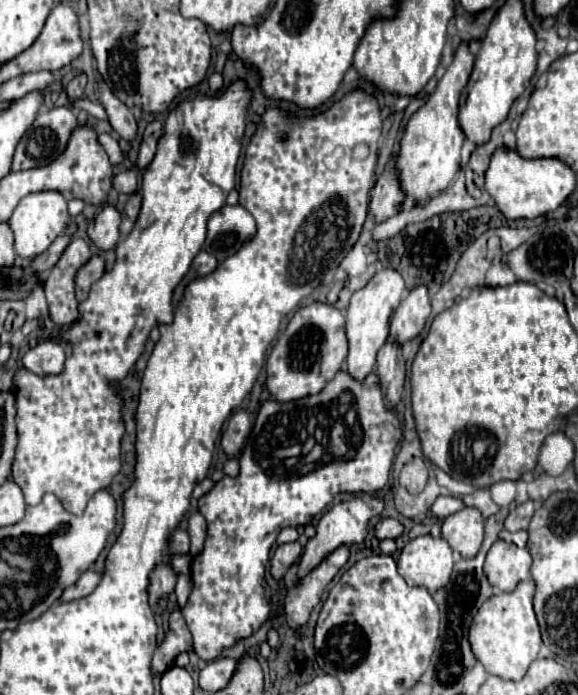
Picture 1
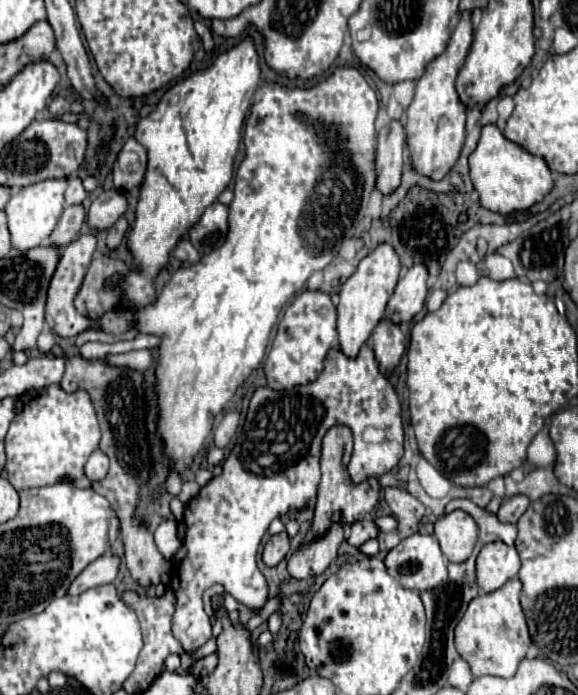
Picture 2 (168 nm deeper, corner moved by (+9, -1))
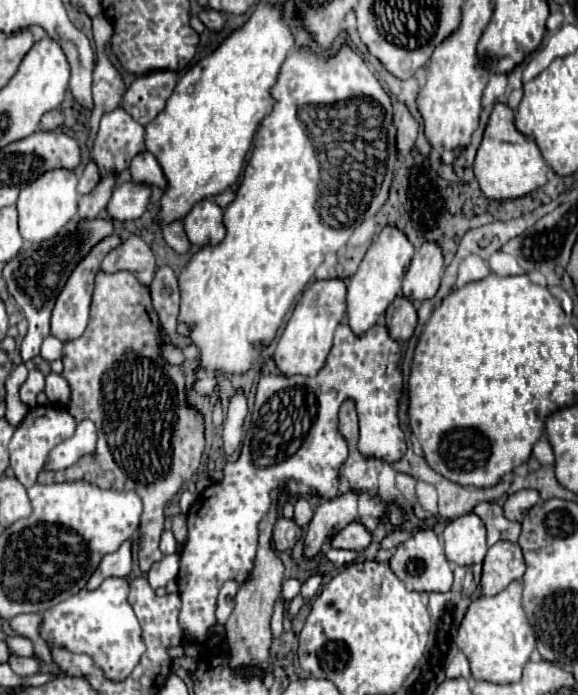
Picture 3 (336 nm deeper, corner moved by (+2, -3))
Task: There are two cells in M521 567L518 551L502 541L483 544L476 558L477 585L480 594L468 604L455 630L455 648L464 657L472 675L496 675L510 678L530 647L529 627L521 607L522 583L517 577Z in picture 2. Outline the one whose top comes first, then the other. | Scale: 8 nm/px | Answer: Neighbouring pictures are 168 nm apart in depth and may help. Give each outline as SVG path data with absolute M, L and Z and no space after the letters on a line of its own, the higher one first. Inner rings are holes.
M502 541L483 544L476 558L477 585L480 592L492 593L518 576L521 560L514 546Z
M514 577L492 593L480 592L470 601L464 616L457 624L455 648L470 665L474 678L483 677L482 675L513 677L520 662L526 657L530 635L520 603L521 591L522 583L518 577Z

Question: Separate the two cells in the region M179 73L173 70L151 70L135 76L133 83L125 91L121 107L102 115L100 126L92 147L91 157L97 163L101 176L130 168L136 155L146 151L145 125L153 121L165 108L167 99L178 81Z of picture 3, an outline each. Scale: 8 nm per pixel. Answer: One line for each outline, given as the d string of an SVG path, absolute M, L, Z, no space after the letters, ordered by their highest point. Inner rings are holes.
M151 70L135 76L123 95L121 108L141 125L147 125L165 108L178 76L173 70Z
M123 108L104 113L91 152L101 176L130 168L134 157L146 151L145 135L145 126Z

